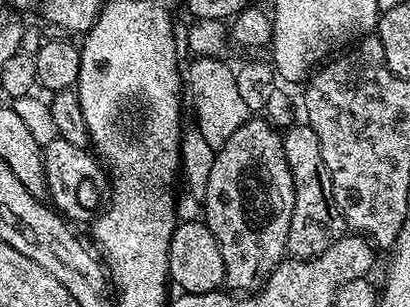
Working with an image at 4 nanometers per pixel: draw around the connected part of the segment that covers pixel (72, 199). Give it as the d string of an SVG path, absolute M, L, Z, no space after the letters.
M61 138L45 144L42 154L46 191L54 211L70 222L93 221L104 207L104 193L108 188L108 176L99 161L83 145Z

